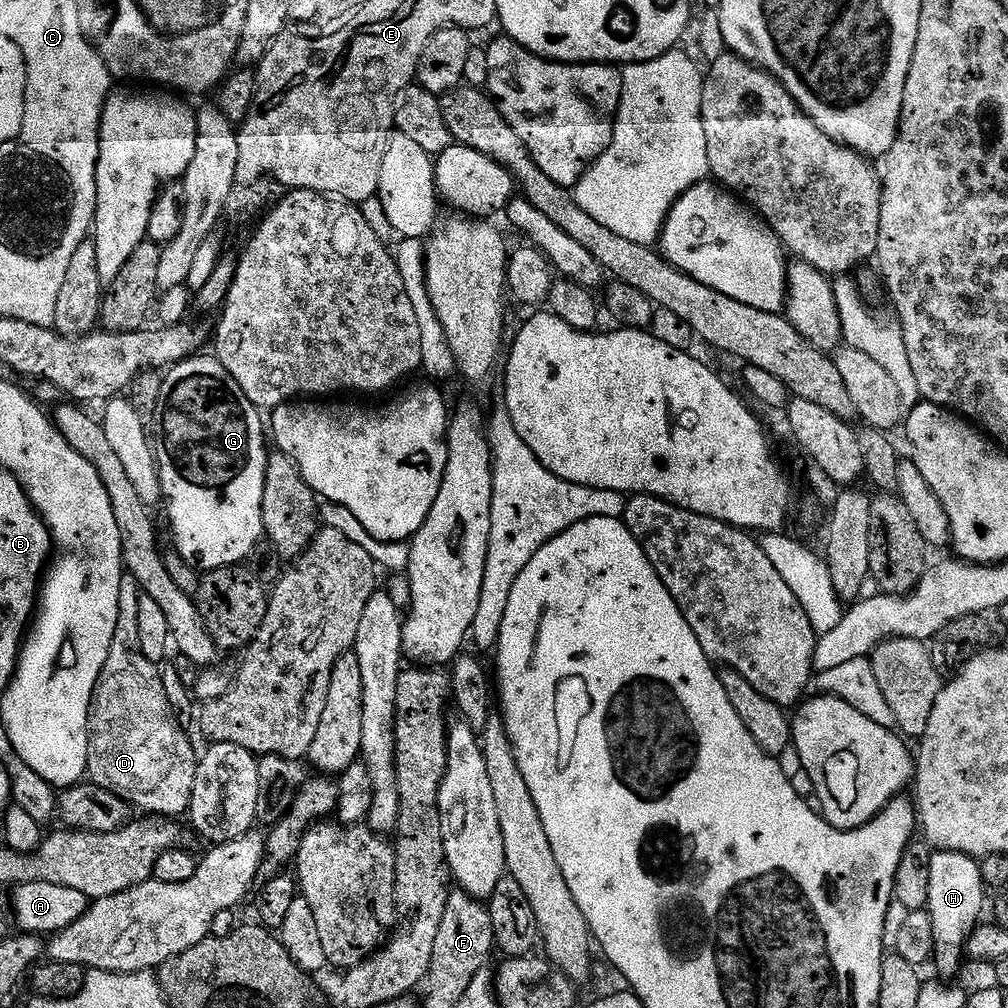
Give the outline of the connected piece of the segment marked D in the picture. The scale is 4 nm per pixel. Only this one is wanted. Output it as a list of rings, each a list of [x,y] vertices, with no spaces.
[[[135,583],[120,585],[120,613],[114,630],[114,642],[104,663],[96,688],[92,691],[90,719],[88,722],[88,771],[91,783],[102,786],[123,800],[133,809],[145,808],[145,813],[160,818],[180,818],[189,811],[192,803],[192,783],[196,777],[197,753],[192,753],[192,744],[180,729],[177,713],[173,712],[166,698],[161,669],[140,653],[138,638],[138,606],[142,593]]]

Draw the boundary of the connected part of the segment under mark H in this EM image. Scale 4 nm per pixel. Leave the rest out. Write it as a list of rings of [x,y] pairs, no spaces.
[[[933,851],[930,858],[930,881],[927,911],[933,930],[934,952],[932,964],[939,977],[950,980],[965,957],[967,940],[976,927],[984,908],[986,887],[981,876],[979,861],[975,857],[956,851]]]

